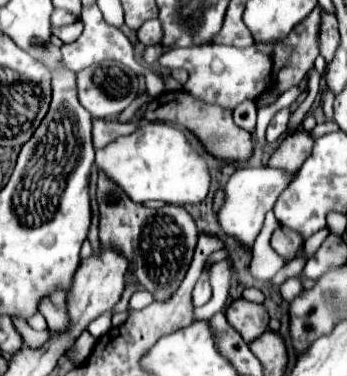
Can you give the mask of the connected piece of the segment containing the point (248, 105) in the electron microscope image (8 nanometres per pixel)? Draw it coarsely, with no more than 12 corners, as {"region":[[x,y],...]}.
{"region":[[256,102],[236,108],[236,124],[254,132]]}

